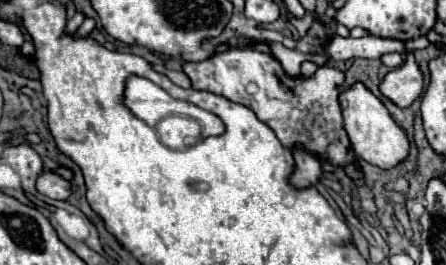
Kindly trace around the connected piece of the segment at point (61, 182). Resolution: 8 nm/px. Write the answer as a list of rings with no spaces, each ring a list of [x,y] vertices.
[[[44,172],[40,174],[38,182],[36,182],[36,190],[52,200],[68,200],[70,196],[70,182],[52,174],[52,172]]]

